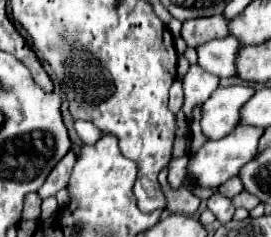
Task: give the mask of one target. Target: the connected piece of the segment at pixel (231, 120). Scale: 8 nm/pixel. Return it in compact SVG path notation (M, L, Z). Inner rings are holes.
M227 86L217 88L211 98L203 104L201 126L207 138L227 136L241 120L241 108L255 94L249 86Z

